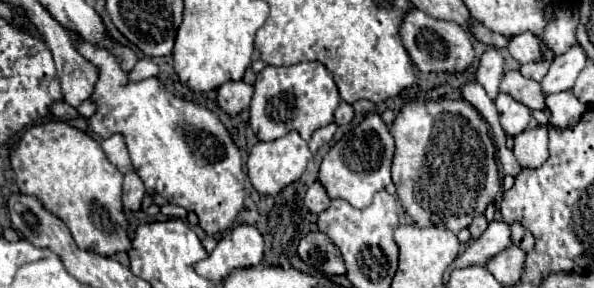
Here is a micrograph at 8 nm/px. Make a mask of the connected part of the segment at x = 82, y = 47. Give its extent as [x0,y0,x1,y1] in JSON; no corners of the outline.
[69,32,245,234]

